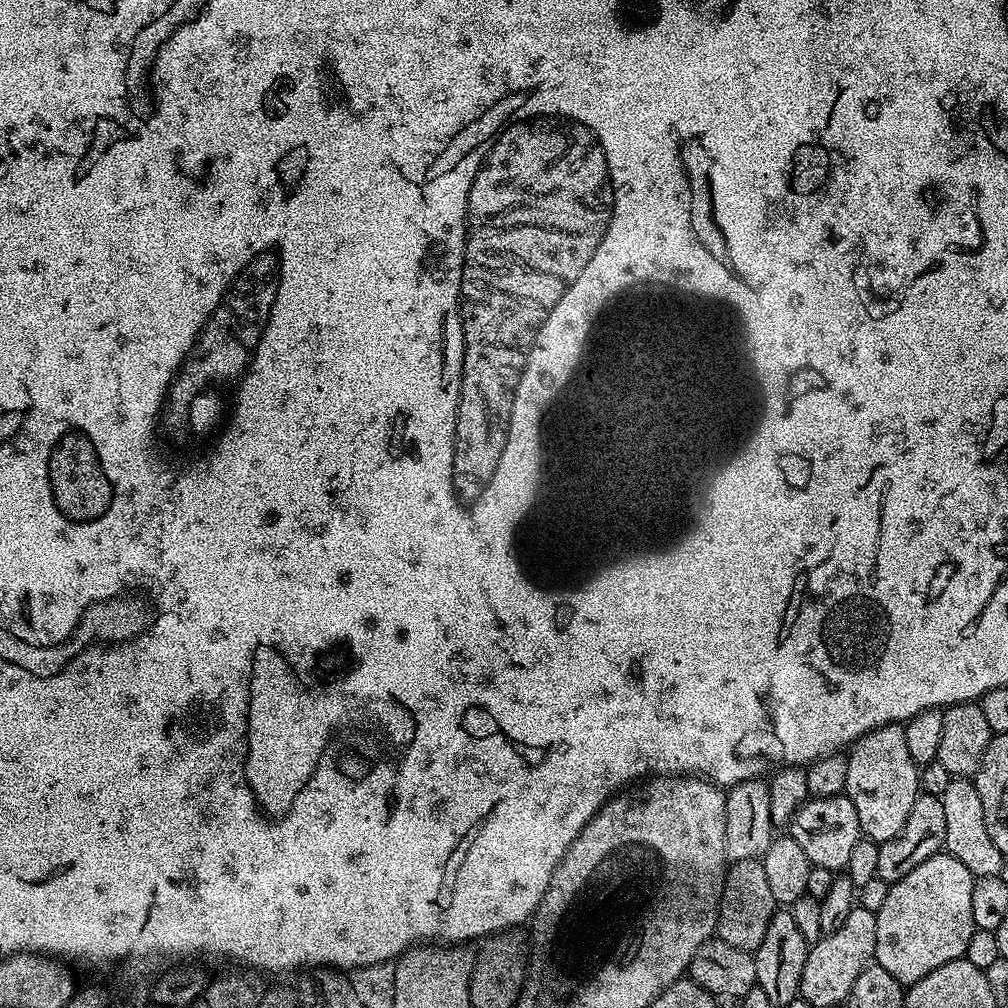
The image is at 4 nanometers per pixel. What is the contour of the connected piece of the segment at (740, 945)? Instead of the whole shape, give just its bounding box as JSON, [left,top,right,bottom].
[715,860,778,953]

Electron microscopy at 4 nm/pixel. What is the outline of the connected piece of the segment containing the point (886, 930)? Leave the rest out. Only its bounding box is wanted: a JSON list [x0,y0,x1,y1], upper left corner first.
[875,850,977,985]

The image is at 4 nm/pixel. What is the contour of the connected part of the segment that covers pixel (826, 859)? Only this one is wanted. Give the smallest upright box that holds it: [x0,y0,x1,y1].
[790,794,862,874]

